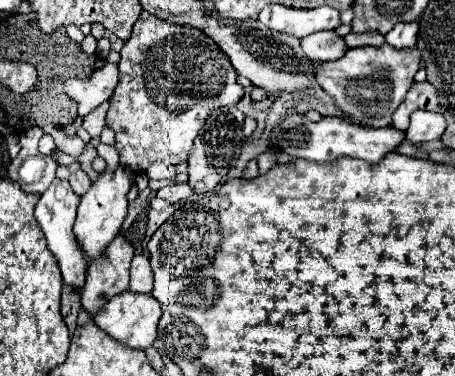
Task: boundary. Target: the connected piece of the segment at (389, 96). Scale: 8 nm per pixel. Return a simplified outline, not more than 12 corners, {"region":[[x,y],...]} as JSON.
{"region":[[350,48],[316,82],[380,128],[414,84],[418,48]]}

